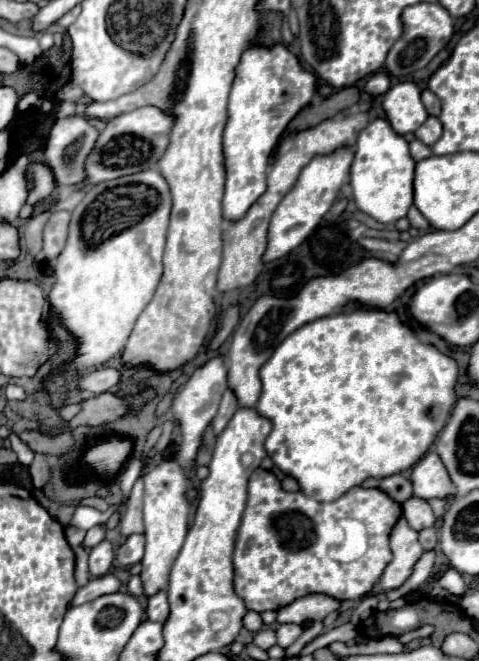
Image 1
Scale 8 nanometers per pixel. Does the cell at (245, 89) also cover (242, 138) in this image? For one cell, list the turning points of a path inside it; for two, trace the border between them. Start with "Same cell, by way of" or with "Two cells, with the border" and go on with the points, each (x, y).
Same cell, by way of (241, 132)

